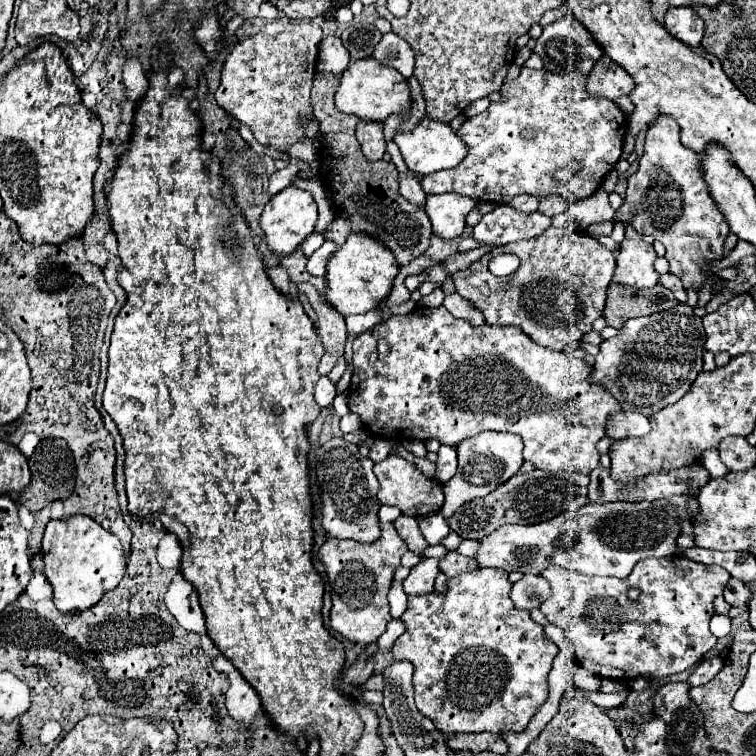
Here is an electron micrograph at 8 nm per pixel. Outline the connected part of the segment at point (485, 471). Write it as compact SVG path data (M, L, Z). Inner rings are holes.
M485 431L477 437L471 437L459 443L457 445L457 457L459 457L457 473L447 483L443 483L443 493L445 493L445 505L441 509L443 517L447 519L465 501L475 499L475 497L485 497L489 491L493 491L495 487L511 479L523 465L521 451L523 451L523 439L515 433Z

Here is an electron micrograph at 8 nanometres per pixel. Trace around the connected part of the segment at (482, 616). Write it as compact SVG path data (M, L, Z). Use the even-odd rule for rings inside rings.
M477 569L477 571L471 571L471 573L461 573L461 575L453 577L453 579L447 579L447 591L445 593L431 591L431 593L425 593L425 595L411 595L409 597L409 607L401 615L401 621L405 625L405 633L395 641L391 653L393 653L395 661L409 661L415 667L415 671L413 671L415 705L417 705L417 709L425 717L433 719L435 727L441 733L483 733L483 731L499 733L499 735L507 733L507 731L519 733L519 731L523 731L527 727L529 719L537 713L537 709L547 699L547 691L549 691L547 673L551 671L553 659L557 655L557 645L543 633L543 627L531 619L529 611L521 611L521 609L517 609L511 603L509 591L511 591L511 583L509 583L505 571L499 571L499 569Z

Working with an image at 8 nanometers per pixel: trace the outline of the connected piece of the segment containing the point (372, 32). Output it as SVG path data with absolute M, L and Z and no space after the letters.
M349 25L343 29L341 39L353 59L361 59L373 53L383 33L375 25Z

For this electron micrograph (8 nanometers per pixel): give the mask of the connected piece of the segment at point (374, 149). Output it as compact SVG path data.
M361 121L357 123L357 141L361 143L361 151L369 161L379 161L385 155L385 139L383 139L383 123Z

